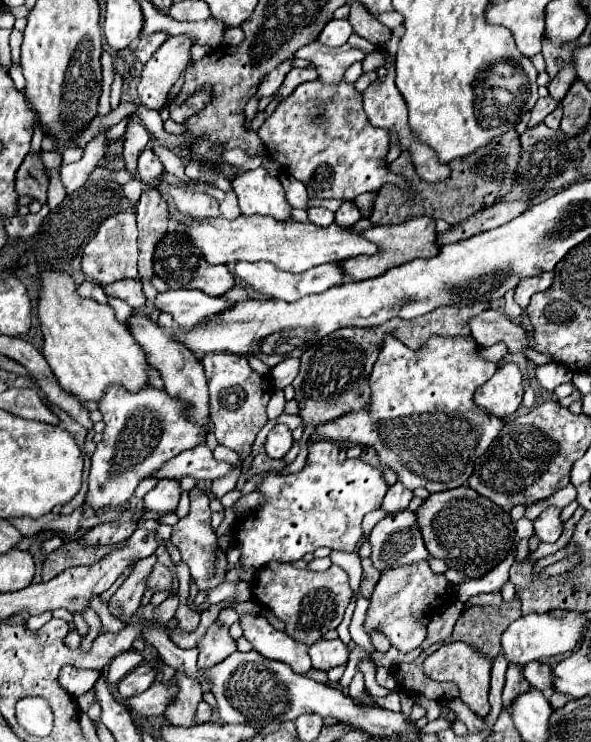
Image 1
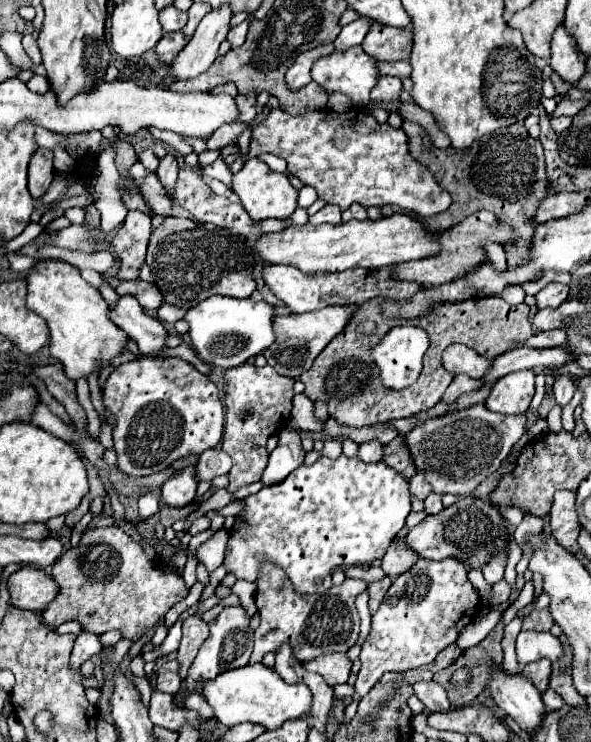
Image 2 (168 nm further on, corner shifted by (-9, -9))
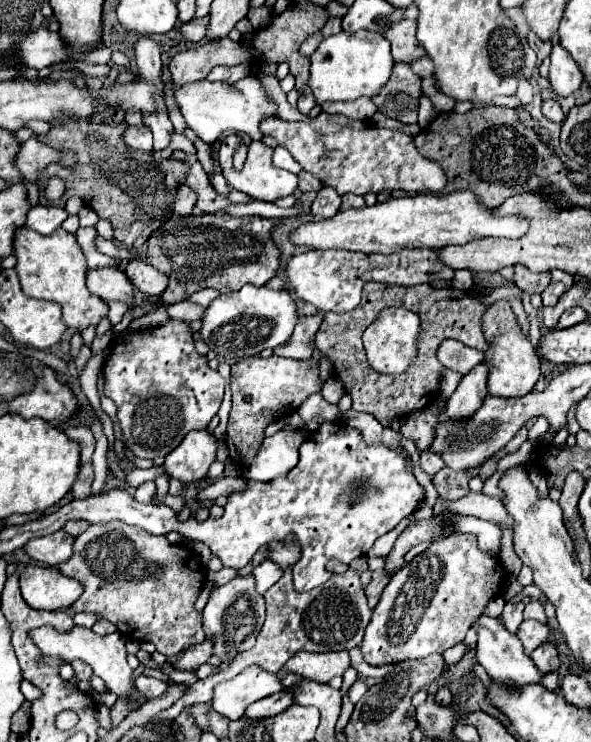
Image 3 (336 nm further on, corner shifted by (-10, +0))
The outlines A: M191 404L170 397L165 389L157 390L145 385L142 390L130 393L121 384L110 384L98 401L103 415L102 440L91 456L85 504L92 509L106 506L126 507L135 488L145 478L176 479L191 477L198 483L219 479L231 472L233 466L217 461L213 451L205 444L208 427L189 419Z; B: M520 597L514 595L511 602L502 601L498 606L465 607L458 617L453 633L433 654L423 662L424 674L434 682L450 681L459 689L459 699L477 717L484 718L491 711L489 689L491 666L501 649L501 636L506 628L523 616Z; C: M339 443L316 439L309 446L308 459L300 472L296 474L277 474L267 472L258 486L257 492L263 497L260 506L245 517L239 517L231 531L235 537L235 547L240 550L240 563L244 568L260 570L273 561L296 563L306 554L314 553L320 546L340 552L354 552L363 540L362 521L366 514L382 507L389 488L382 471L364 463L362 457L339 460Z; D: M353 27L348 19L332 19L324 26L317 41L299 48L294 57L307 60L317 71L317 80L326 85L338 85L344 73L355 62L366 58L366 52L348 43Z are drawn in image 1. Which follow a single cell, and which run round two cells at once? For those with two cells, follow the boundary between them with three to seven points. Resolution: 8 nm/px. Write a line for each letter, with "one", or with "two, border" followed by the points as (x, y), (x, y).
A: two, border (204, 442), (202, 441), (193, 447), (182, 450), (165, 462), (151, 476)
B: two, border (450, 642), (455, 640), (464, 641), (492, 660)
C: one
D: two, border (317, 41), (319, 40), (328, 46), (339, 46), (347, 43)

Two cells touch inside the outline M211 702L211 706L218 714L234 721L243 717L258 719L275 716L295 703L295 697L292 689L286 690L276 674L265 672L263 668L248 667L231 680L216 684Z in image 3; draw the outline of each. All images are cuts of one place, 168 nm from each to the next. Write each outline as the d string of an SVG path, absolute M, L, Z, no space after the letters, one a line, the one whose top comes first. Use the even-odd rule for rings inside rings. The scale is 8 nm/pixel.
M248 667L231 680L216 684L211 706L221 716L230 721L245 717L251 704L285 691L282 681L276 674L263 671L263 668Z
M285 689L285 691L271 694L251 704L246 710L245 717L248 719L269 718L269 716L280 714L292 703L295 703L294 692L292 689Z

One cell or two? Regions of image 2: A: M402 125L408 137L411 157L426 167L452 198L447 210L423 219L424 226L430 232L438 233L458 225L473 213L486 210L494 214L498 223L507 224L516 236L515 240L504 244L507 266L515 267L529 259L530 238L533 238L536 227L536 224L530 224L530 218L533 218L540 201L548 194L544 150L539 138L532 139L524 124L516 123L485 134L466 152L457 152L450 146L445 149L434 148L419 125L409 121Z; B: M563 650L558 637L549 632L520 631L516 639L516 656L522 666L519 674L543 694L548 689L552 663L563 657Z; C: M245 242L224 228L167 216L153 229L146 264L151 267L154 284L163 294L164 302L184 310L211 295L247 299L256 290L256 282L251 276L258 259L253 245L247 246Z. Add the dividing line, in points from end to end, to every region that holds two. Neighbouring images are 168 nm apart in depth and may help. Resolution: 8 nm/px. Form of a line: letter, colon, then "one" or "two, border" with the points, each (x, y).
A: one
B: two, border (551, 663), (547, 659), (541, 659), (522, 666)
C: one

